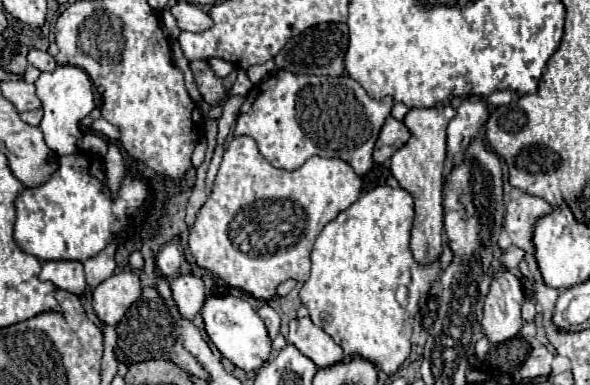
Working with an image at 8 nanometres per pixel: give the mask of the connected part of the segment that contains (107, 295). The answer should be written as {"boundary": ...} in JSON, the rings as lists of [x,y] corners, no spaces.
{"boundary":[[[134,273],[112,275],[92,291],[92,309],[102,323],[116,327],[140,291],[140,279]]]}

